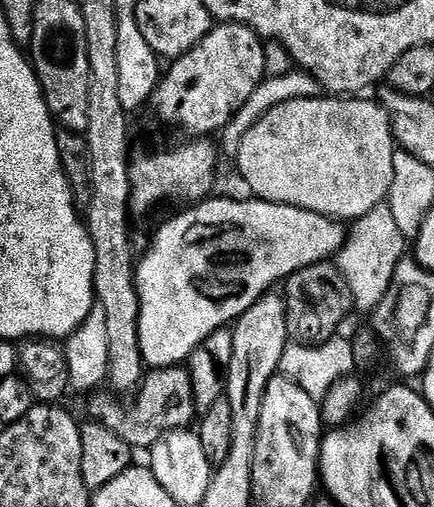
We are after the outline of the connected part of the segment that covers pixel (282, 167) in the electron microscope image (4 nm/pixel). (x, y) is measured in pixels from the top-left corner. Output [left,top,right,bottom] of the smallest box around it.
[235,96,398,220]

